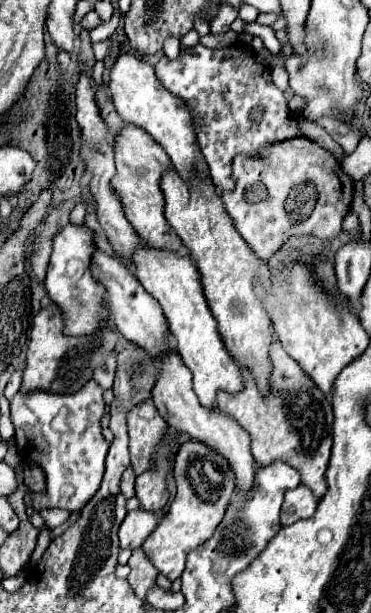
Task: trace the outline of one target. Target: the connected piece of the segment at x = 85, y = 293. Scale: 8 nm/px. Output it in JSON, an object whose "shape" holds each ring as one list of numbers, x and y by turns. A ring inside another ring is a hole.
{"shape":[[67,225,53,239,53,253,51,253,51,261,47,267,45,289,51,297,51,301,57,303,65,313,65,329,67,329,65,333,67,335,87,335,93,329,97,329,97,325,101,321,107,321,107,315,103,309,105,291,101,285,95,283,95,279,91,277,91,271,89,271,93,249,95,249,93,233,85,227]]}

